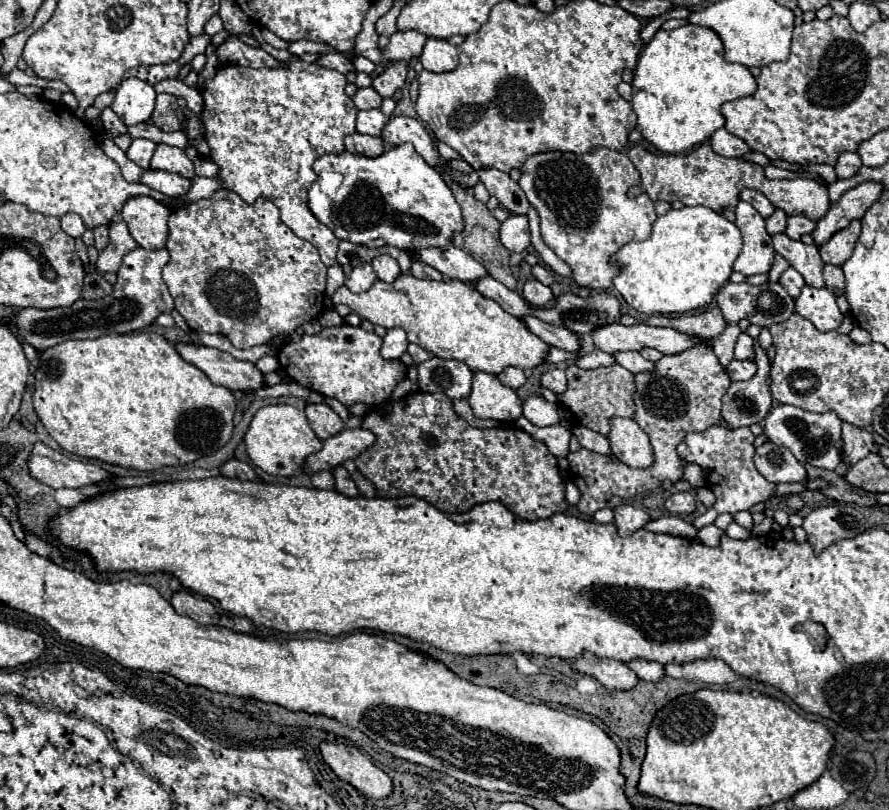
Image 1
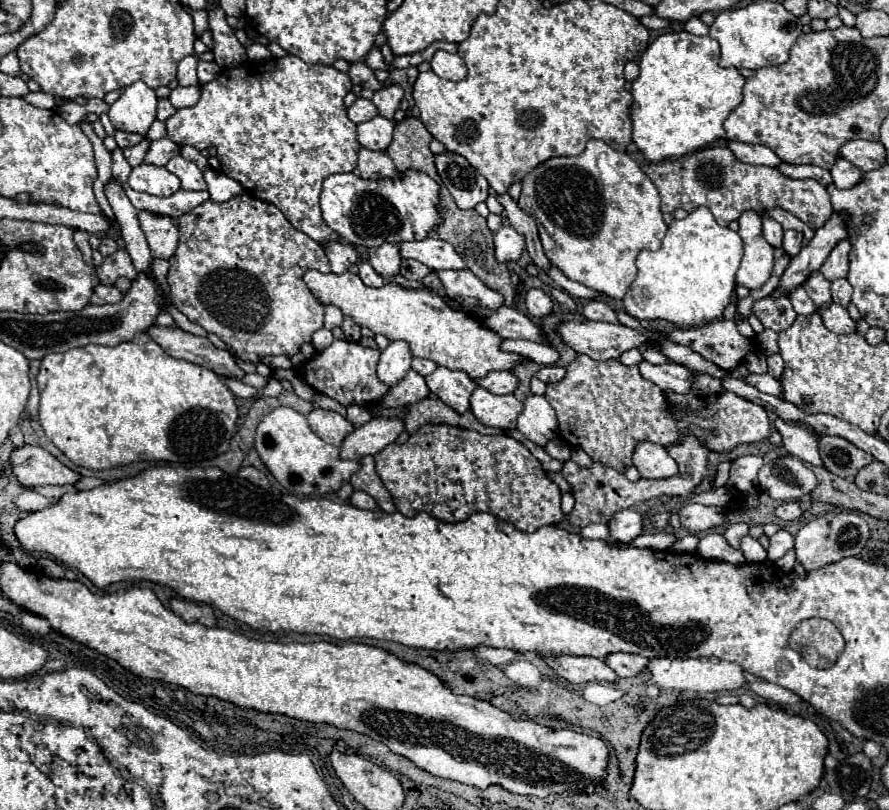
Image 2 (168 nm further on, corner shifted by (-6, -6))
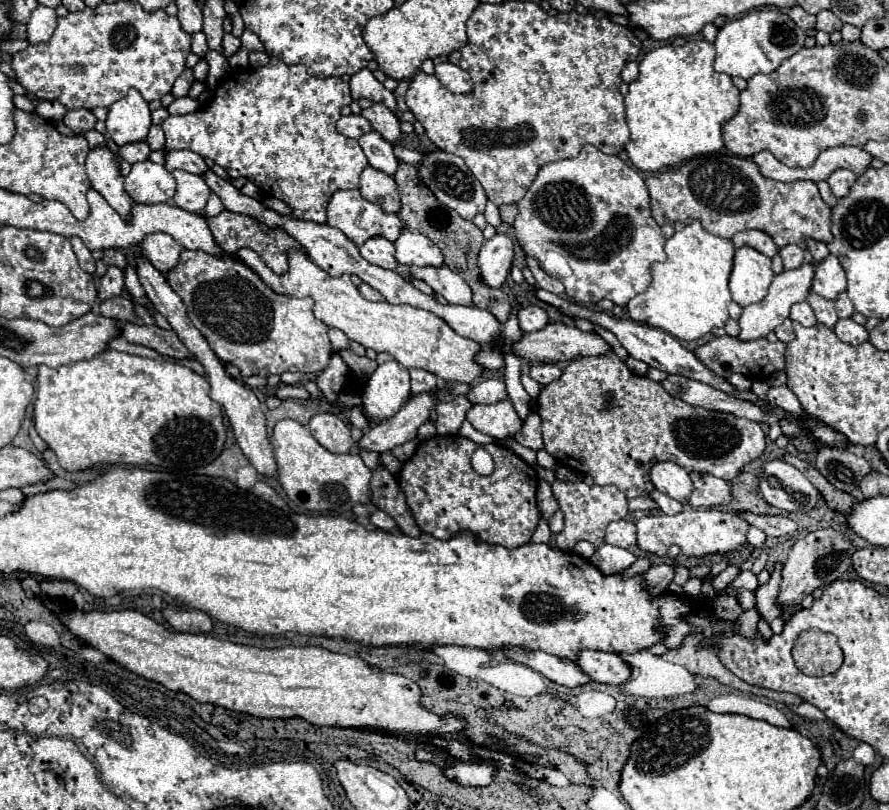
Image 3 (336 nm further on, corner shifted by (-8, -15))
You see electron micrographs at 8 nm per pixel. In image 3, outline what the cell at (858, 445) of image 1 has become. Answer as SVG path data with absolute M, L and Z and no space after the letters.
M821 447L815 457L815 469L837 489L853 493L859 489L861 479L871 471L871 465L867 459L857 457L847 449Z

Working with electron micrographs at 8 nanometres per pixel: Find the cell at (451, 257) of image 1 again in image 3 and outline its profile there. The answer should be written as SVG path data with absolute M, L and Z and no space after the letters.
M405 229L399 239L395 241L395 259L401 265L415 265L415 267L441 267L443 263L443 253L439 251L439 247L435 247L435 243L431 243L431 239L427 239L425 235Z

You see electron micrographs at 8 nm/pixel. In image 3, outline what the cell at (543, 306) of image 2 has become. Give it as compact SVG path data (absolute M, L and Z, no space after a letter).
M529 305L529 307L523 307L519 311L519 325L525 333L531 333L531 331L539 331L543 329L545 325L549 323L549 317L547 317L547 311L537 307L537 305Z

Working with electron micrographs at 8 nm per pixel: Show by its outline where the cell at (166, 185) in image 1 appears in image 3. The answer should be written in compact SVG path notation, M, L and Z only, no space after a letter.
M143 161L143 163L135 163L131 167L131 173L125 177L125 191L129 193L129 197L135 203L167 203L173 195L175 195L175 179L173 175L159 163L151 163L151 161Z

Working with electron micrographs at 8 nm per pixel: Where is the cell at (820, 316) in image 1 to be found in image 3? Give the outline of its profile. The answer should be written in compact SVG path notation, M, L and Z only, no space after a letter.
M839 319L833 331L843 343L849 343L849 345L859 345L869 339L869 333L865 331L865 327L857 325L853 319Z

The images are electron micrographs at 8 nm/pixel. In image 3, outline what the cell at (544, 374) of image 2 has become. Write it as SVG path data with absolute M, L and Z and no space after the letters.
M537 363L537 365L531 367L529 375L531 375L535 381L539 381L541 385L549 385L549 383L553 383L555 379L559 379L561 369L559 369L557 365L553 365L553 363Z

